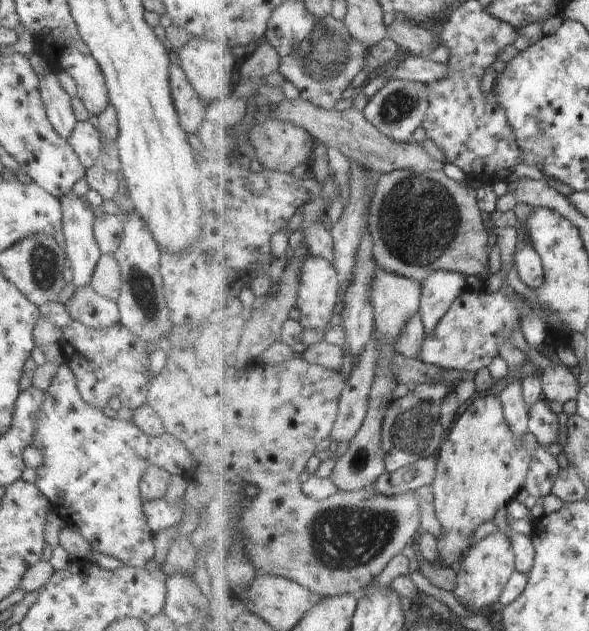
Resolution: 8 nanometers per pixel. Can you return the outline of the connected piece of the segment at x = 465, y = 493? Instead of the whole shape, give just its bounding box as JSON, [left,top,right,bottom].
[435,395,539,567]

